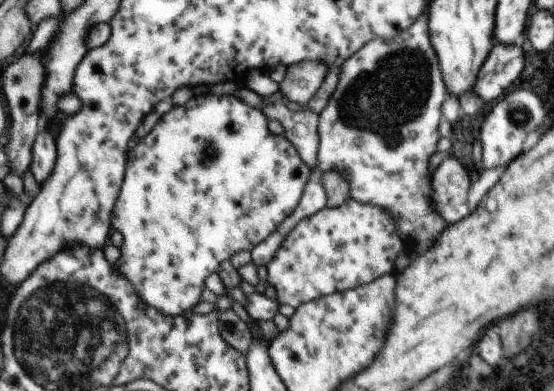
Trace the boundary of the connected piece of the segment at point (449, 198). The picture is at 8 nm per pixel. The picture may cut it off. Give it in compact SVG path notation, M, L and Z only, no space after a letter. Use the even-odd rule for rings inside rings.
M453 156L445 158L432 176L432 203L448 225L469 215L468 192L472 185L467 171Z

